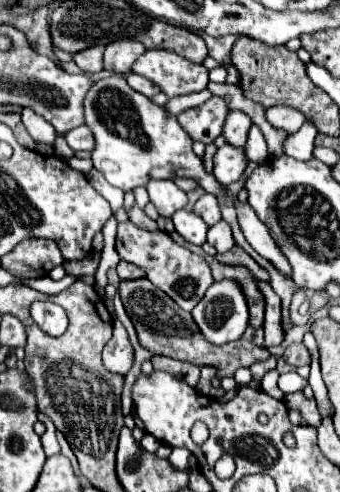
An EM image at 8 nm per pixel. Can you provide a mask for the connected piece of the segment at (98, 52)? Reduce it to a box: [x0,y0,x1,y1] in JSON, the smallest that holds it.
[73,46,103,74]

